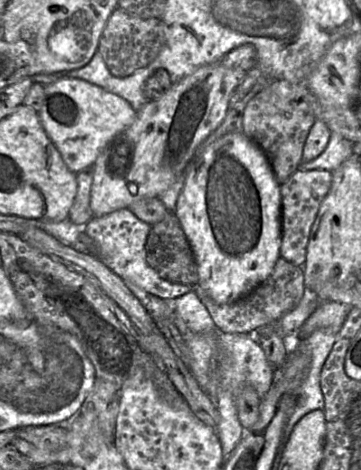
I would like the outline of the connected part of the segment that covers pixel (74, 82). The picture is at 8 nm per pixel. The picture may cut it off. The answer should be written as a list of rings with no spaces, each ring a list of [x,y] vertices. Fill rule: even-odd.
[[[62,78],[45,86],[42,107],[38,112],[41,124],[59,151],[70,171],[77,174],[92,167],[105,146],[135,120],[137,111],[123,98],[103,88],[77,78]]]

